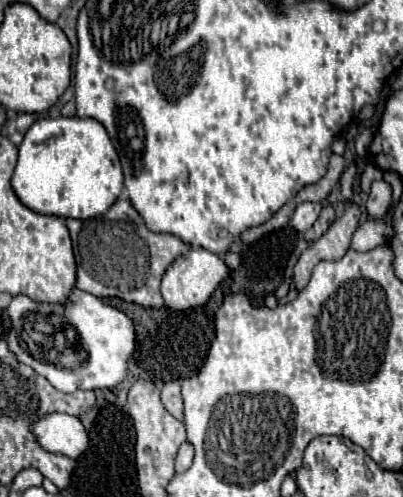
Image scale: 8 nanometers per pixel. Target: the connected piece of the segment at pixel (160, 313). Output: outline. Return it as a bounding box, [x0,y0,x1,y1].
[108,298,214,382]

